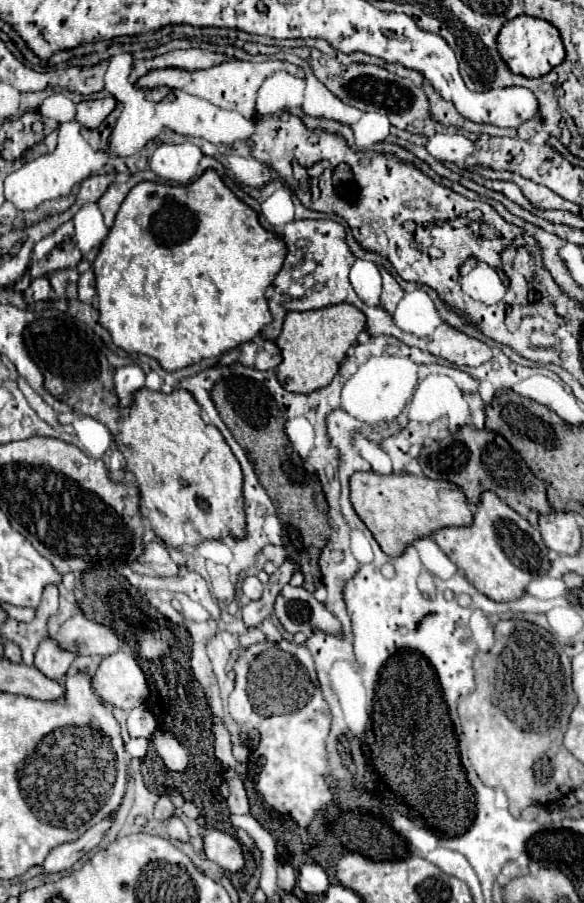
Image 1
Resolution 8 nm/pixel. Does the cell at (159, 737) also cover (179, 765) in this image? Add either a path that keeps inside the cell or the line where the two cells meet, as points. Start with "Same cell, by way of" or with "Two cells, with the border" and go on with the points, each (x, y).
Same cell, by way of (168, 751)

